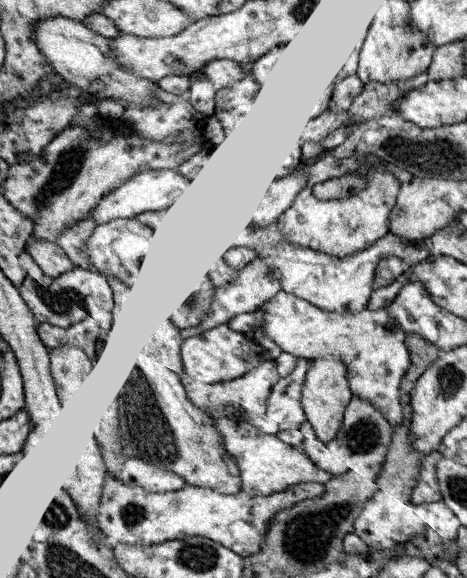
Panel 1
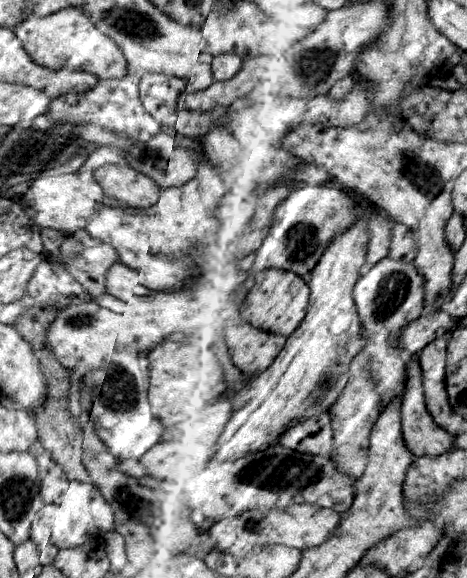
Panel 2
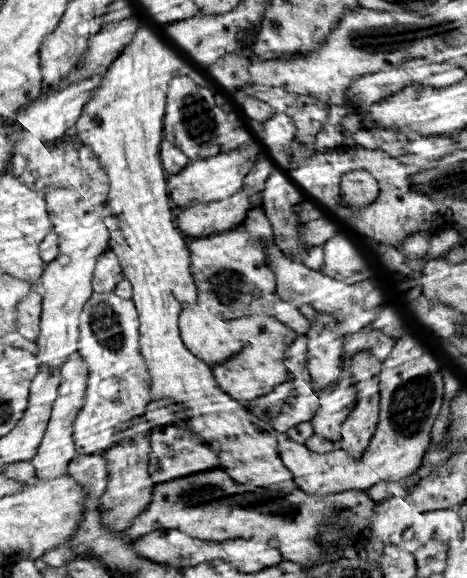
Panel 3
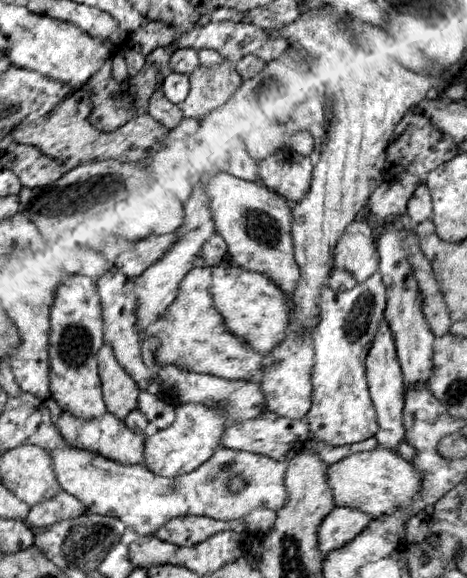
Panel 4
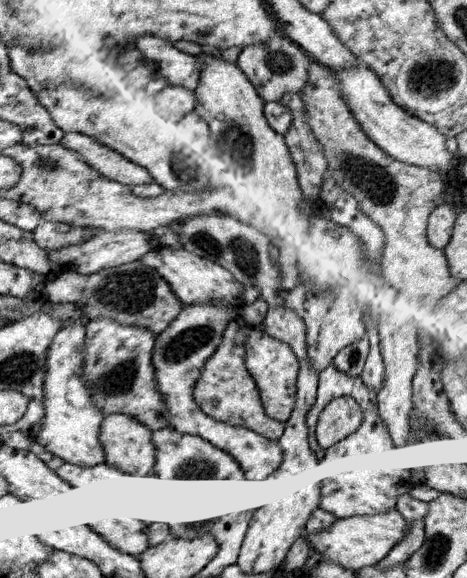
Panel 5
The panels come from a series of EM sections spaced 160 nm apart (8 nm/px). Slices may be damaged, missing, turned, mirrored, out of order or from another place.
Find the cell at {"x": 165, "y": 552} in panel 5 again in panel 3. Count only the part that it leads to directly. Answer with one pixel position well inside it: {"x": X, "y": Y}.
{"x": 124, "y": 120}

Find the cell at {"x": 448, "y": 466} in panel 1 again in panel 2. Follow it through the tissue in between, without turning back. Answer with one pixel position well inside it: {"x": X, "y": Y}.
{"x": 11, "y": 485}

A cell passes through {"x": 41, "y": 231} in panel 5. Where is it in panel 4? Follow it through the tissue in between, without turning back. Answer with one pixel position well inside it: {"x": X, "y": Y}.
{"x": 91, "y": 186}

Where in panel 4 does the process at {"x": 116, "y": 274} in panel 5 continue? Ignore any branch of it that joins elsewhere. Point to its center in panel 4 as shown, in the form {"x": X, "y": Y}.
{"x": 134, "y": 258}

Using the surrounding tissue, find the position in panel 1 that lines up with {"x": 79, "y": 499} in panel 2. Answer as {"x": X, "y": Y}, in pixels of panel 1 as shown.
{"x": 399, "y": 512}

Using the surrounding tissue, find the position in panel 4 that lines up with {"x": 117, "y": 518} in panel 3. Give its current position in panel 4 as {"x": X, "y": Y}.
{"x": 315, "y": 492}

